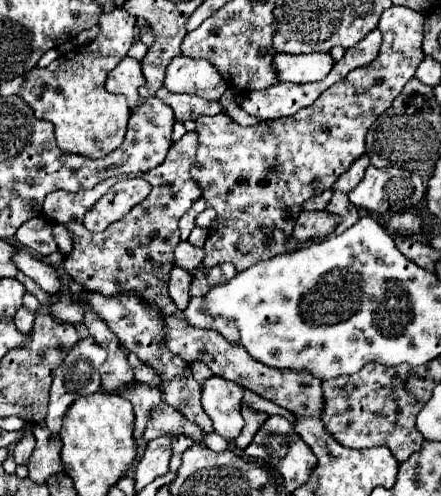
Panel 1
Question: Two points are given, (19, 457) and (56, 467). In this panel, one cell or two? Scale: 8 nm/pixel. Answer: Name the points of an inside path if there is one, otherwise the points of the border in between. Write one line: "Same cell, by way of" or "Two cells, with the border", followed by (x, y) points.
Two cells, with the border (27, 465), (29, 463), (30, 457), (32, 456), (32, 451), (34, 451), (35, 449), (35, 435), (31, 430)

